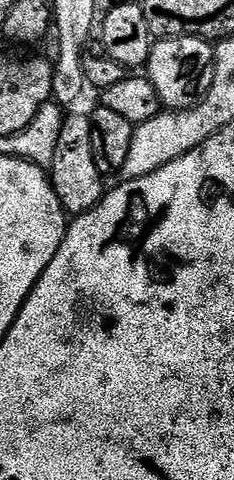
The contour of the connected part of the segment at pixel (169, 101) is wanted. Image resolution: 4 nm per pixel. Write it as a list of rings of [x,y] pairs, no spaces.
[[[163,37],[154,40],[153,48],[149,50],[147,76],[149,82],[155,87],[155,95],[159,95],[161,104],[166,110],[195,107],[205,98],[207,91],[211,91],[211,83],[215,79],[215,67],[217,66],[213,51],[214,46],[201,37]]]

